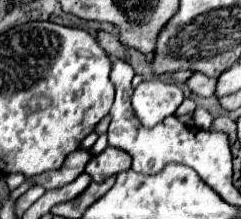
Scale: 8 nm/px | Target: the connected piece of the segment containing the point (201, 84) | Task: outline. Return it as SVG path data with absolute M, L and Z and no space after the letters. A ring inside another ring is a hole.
M195 73L195 75L187 81L189 89L191 89L194 94L205 95L205 97L209 97L209 95L215 93L215 83L217 83L217 79L203 75L203 73Z

